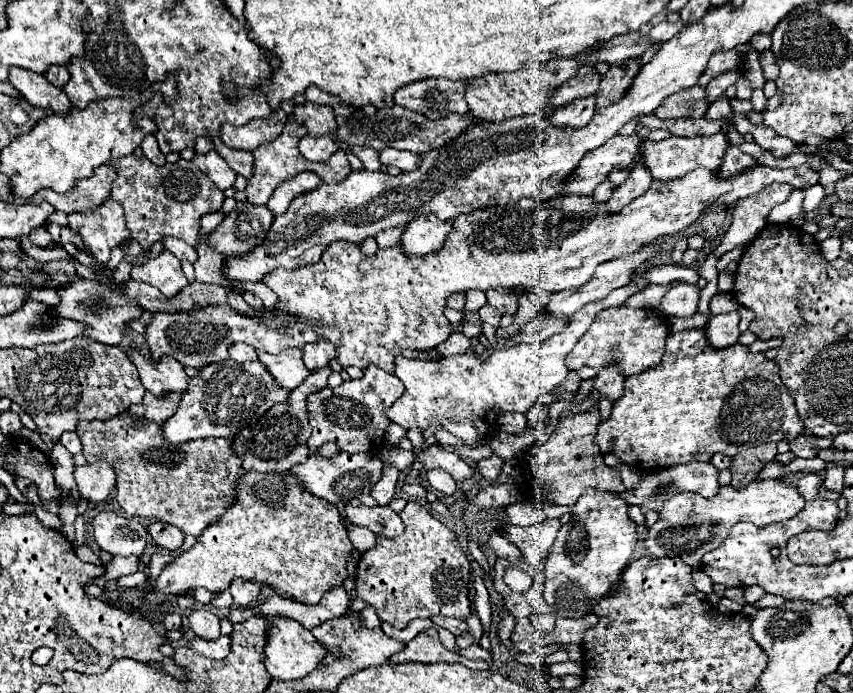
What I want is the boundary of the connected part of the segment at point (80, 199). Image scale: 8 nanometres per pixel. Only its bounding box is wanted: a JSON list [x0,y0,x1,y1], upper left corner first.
[30,166,114,214]

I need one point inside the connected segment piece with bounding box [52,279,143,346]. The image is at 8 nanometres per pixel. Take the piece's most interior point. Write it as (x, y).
(102, 306)

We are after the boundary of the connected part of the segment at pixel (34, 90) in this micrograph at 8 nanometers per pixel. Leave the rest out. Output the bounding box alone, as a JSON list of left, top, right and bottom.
[8,66,72,114]

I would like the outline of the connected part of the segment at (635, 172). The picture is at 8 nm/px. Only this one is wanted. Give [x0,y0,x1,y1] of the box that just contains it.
[606,160,654,212]

